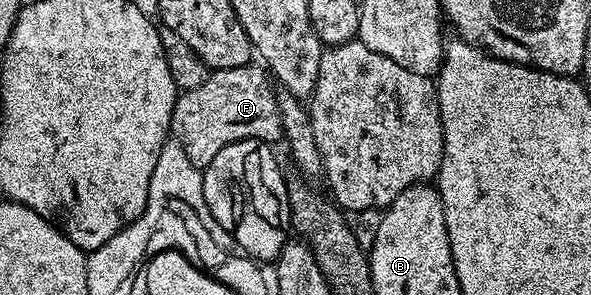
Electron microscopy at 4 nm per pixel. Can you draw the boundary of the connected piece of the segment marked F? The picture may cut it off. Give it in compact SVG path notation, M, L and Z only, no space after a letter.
M261 65L210 70L203 85L178 94L171 135L196 167L202 169L209 167L218 153L232 143L260 139L262 143L276 144L276 139L280 140L283 132L274 80Z

